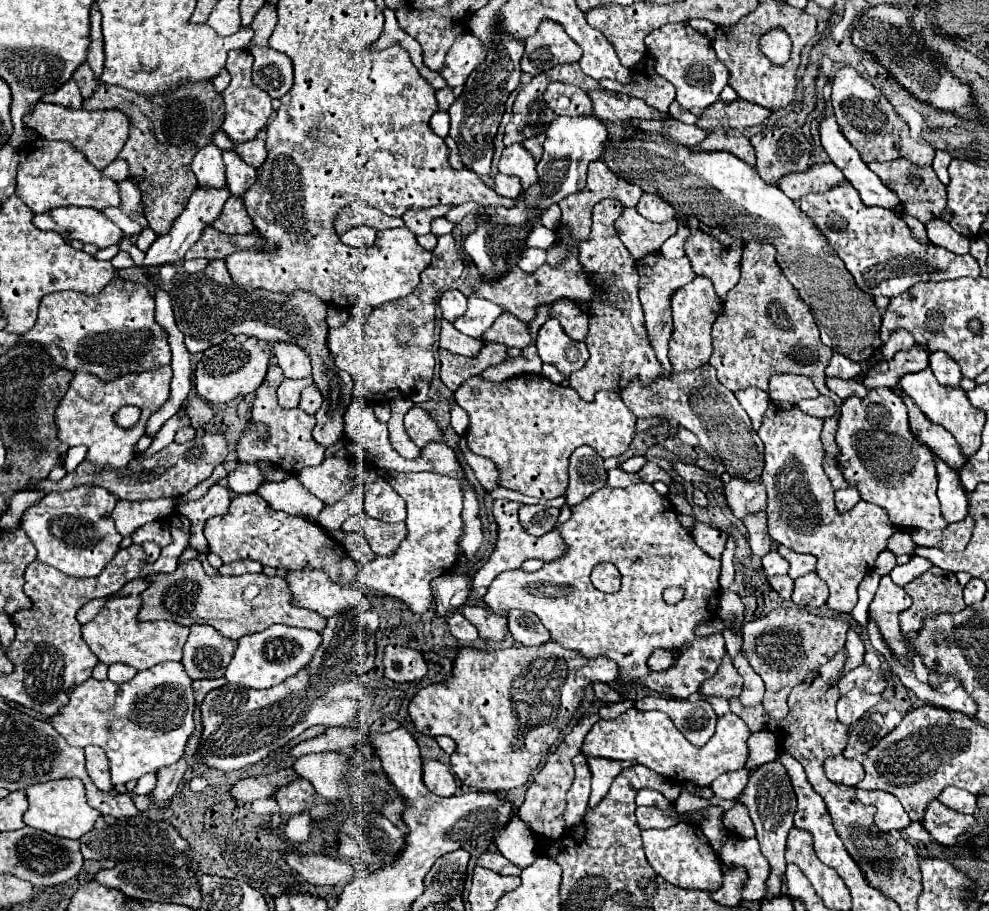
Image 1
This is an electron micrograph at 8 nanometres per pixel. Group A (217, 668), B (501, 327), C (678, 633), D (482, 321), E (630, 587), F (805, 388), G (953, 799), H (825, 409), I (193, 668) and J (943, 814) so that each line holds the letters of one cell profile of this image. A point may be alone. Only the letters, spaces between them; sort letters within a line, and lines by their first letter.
A I
B
C E
D
F
G
H
J

